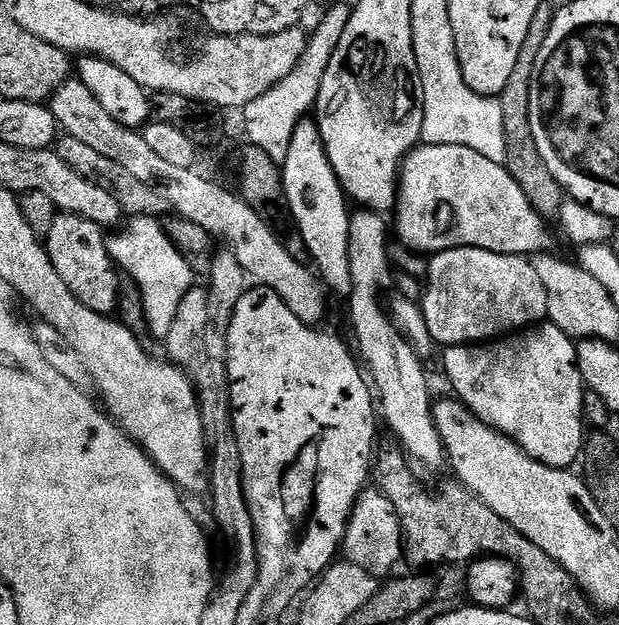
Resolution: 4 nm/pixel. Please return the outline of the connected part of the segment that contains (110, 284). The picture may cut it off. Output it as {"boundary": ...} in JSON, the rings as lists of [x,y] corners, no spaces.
{"boundary":[[[59,213],[52,221],[52,229],[44,237],[44,246],[56,273],[60,273],[64,285],[68,285],[70,292],[83,305],[101,315],[115,314],[120,275],[114,260],[110,258],[108,239],[103,228],[79,215]]]}

